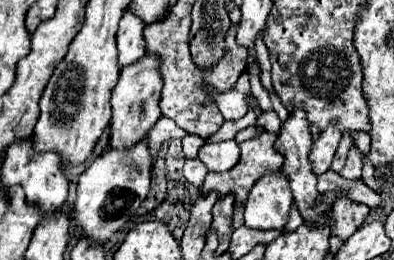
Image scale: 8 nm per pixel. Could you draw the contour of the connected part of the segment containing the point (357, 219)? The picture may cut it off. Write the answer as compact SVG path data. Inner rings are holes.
M337 200L331 208L331 232L333 236L347 240L355 230L359 230L359 226L363 224L365 216L369 214L369 206L357 204L353 200Z

